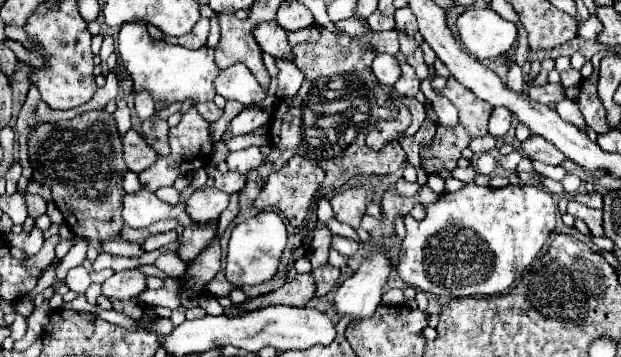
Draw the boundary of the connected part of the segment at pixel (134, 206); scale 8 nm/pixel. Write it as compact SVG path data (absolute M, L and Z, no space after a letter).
M141 187L141 191L137 193L127 193L123 197L123 221L133 229L149 227L151 223L165 217L177 217L183 227L191 223L191 219L185 213L185 203L167 205L145 187Z

